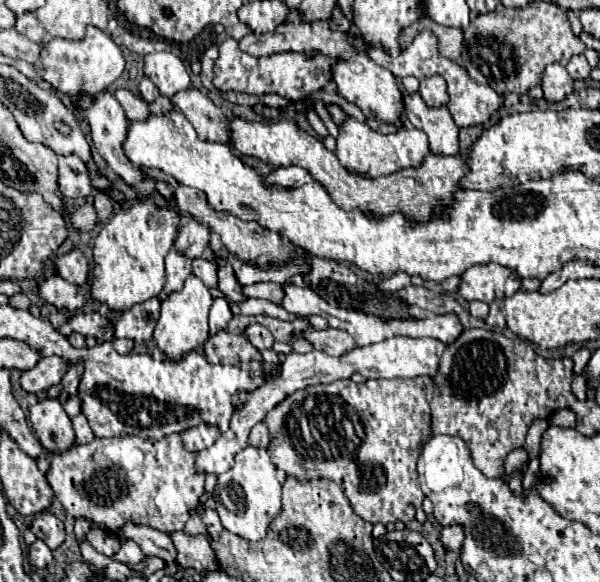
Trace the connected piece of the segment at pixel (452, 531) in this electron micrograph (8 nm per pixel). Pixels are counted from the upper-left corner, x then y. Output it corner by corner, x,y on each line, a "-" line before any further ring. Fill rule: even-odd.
458,525
444,527
441,531
440,540
446,550
458,552
462,546
462,540
464,540
464,529

